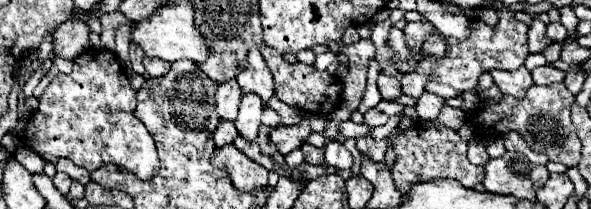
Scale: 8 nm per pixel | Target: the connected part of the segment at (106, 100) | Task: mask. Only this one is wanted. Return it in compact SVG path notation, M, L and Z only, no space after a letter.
M90 48L74 60L70 74L58 74L44 90L38 110L24 126L22 142L50 162L70 158L90 172L112 162L138 174L142 180L150 180L158 172L160 162L154 140L134 116L134 108L136 90L130 86L116 54Z

